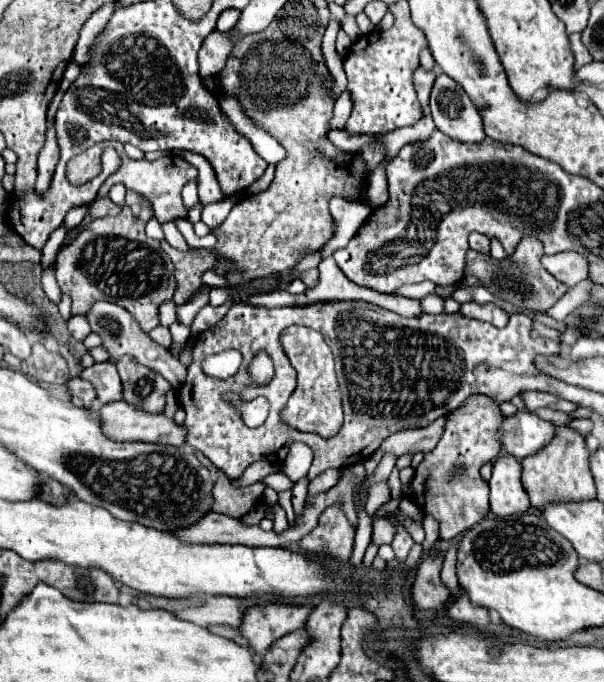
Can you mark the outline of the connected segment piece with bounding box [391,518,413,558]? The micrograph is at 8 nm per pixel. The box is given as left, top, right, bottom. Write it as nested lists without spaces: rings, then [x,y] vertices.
[[[393,518],[393,522],[395,522],[395,538],[393,538],[391,546],[393,546],[397,558],[405,558],[407,552],[411,550],[411,546],[413,546],[413,538],[411,538],[411,534],[395,518]]]

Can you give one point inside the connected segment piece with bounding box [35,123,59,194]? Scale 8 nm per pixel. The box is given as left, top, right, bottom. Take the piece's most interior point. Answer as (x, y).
(48, 159)

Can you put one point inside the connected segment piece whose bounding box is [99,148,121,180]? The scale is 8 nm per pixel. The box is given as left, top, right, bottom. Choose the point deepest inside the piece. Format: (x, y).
(111, 161)

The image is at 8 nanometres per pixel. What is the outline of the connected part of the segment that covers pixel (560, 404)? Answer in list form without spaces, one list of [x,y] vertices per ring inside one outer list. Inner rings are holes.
[[[525,392],[521,394],[523,400],[525,400],[525,406],[527,410],[537,410],[537,408],[551,408],[551,410],[561,410],[561,412],[567,412],[571,414],[573,410],[577,410],[579,406],[569,402],[569,400],[563,400],[563,398],[557,398],[553,394],[543,394],[543,392]]]

